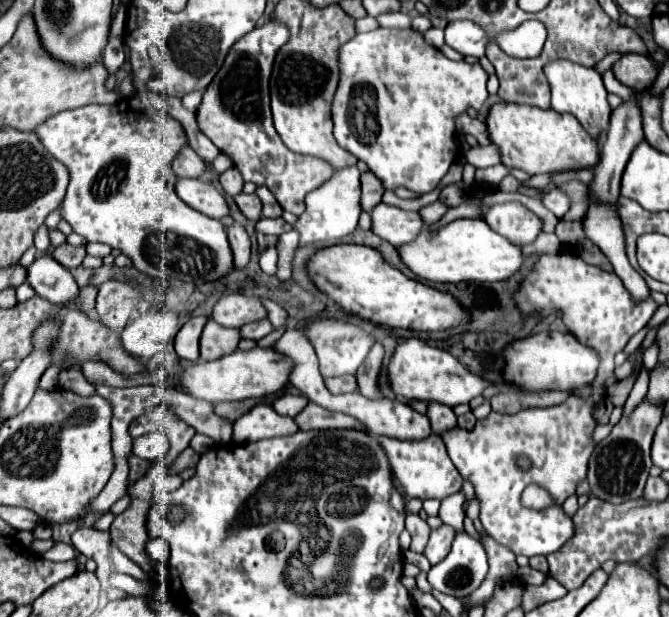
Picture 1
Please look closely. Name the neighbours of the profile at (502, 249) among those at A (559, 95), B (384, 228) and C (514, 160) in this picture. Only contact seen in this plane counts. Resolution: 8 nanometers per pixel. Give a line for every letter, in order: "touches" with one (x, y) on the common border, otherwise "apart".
A: apart
B: touches (412, 241)
C: apart

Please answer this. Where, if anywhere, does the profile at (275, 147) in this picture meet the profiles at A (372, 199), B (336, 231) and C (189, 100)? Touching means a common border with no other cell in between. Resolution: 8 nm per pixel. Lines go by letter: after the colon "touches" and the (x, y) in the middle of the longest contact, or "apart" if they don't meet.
A: apart
B: touches (311, 191)
C: touches (200, 103)

